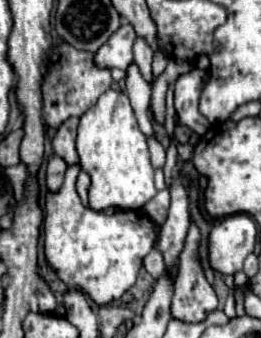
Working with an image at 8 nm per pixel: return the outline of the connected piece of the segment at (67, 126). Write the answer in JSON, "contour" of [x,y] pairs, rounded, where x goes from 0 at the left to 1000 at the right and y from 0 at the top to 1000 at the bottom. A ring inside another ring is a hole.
{"contour":[[[264,346],[218,382],[218,399],[203,405],[203,447],[211,447],[211,459],[234,459],[257,476],[257,488],[303,482],[303,459],[295,459],[295,441],[287,441],[295,370],[303,370],[303,352],[295,346]]]}

